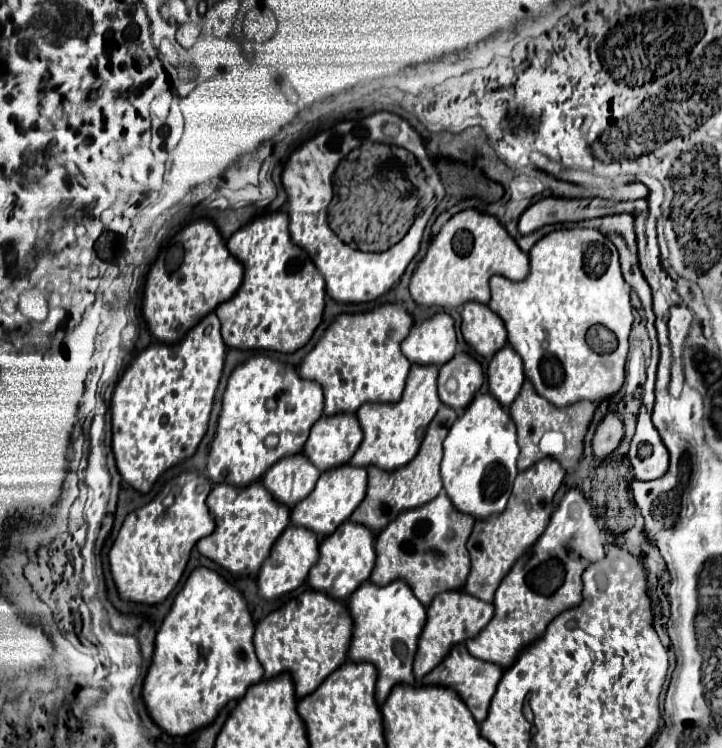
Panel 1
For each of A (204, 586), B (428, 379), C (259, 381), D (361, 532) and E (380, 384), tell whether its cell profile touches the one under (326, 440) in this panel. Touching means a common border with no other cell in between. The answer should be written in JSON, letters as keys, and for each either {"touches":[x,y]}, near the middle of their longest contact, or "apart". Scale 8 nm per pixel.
{"A":"apart","B":{"touches":[362,436]},"C":{"touches":[309,433]},"D":"apart","E":{"touches":[339,413]}}

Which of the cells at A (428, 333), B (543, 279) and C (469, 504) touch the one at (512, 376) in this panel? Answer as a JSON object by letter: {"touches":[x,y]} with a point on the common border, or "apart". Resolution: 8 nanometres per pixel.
{"A":"apart","B":{"touches":[520,358]},"C":{"touches":[498,400]}}

